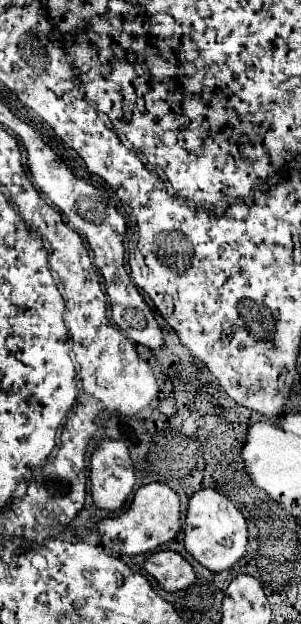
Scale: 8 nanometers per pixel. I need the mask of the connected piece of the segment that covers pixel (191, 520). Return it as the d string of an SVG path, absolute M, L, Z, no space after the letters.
M202 488L194 492L188 500L182 544L186 552L190 552L192 558L202 566L206 566L208 570L212 572L230 570L244 556L248 544L246 520L242 512L226 496L222 496L212 488Z

